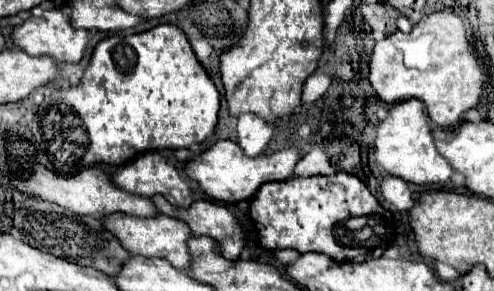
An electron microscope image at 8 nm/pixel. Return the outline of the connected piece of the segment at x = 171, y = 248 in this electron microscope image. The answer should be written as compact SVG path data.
M111 214L105 218L105 226L109 226L109 230L113 230L113 234L117 234L117 238L121 238L121 242L125 242L125 248L129 248L129 252L133 252L133 254L147 256L147 258L153 258L153 256L165 258L179 270L189 270L193 264L193 256L187 246L189 238L193 238L193 232L189 230L189 226L185 222L181 222L177 218L171 218L165 214L157 214L157 218Z

